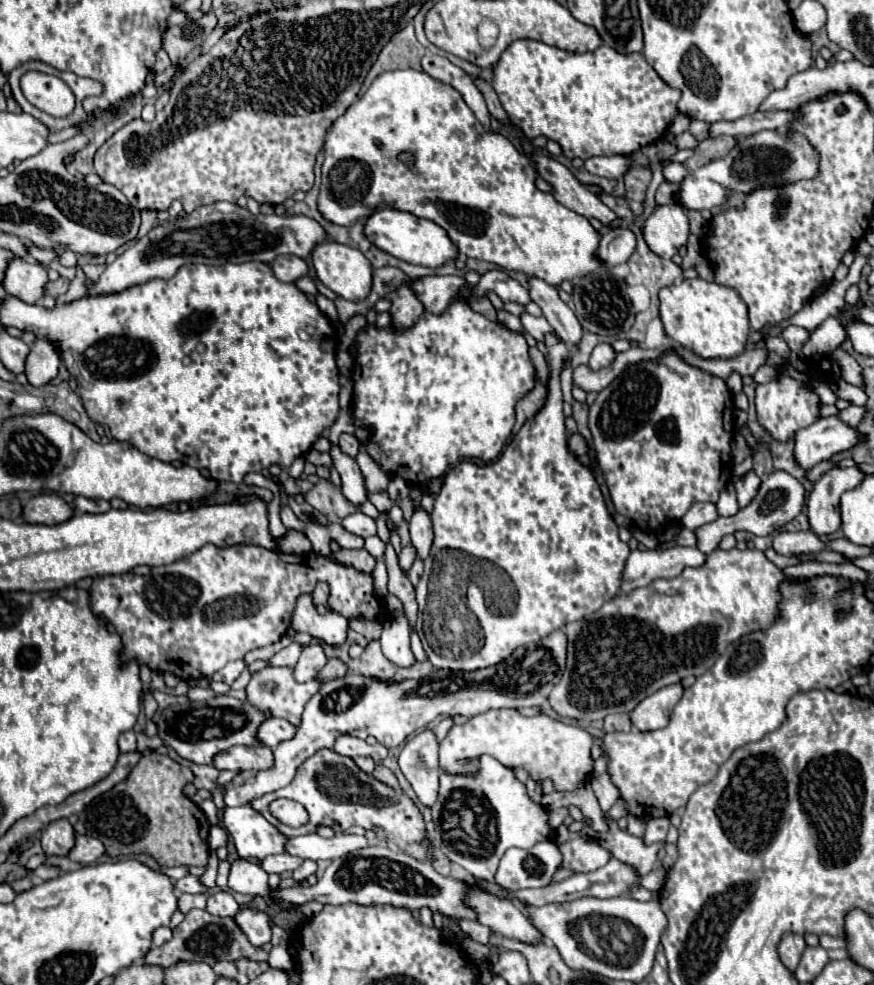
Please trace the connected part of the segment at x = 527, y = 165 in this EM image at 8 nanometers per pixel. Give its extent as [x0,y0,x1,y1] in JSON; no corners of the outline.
[317,69,601,285]

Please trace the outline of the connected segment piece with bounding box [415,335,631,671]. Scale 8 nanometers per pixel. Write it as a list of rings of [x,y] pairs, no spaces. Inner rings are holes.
[[[551,335],[545,339],[545,345],[549,349],[547,361],[551,365],[549,395],[547,395],[545,407],[523,425],[523,429],[513,437],[513,443],[505,447],[505,451],[501,453],[497,461],[487,463],[487,465],[461,461],[457,467],[453,467],[447,473],[445,483],[435,499],[435,509],[431,513],[435,541],[433,541],[431,557],[425,561],[425,571],[415,589],[415,595],[419,603],[417,631],[419,631],[419,637],[429,661],[439,669],[477,671],[483,667],[503,663],[507,657],[513,655],[517,647],[523,647],[531,641],[541,641],[551,631],[565,629],[567,623],[573,623],[575,619],[583,619],[583,615],[595,613],[605,601],[611,601],[621,593],[625,561],[631,551],[629,551],[629,545],[619,539],[617,525],[605,507],[601,489],[593,473],[589,471],[585,463],[581,463],[575,455],[571,455],[571,449],[567,447],[569,437],[565,429],[565,417],[561,411],[563,399],[561,399],[561,387],[559,387],[559,373],[565,367],[567,349],[561,339],[551,337]],[[441,549],[461,549],[465,553],[475,555],[477,559],[495,563],[499,569],[503,569],[509,575],[517,591],[517,597],[513,597],[509,613],[493,613],[483,597],[481,585],[469,583],[467,607],[477,615],[479,625],[483,629],[483,647],[477,649],[475,653],[455,655],[453,651],[447,653],[447,651],[431,649],[431,645],[425,639],[425,633],[421,631],[421,617],[423,617],[423,607],[427,601],[427,579],[431,575],[433,557]]]

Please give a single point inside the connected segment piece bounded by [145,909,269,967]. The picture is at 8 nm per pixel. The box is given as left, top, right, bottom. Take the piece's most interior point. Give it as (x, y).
(201, 938)

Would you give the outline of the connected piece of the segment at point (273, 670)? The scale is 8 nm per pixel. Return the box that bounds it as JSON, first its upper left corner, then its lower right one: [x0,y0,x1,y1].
[247,667,321,725]

